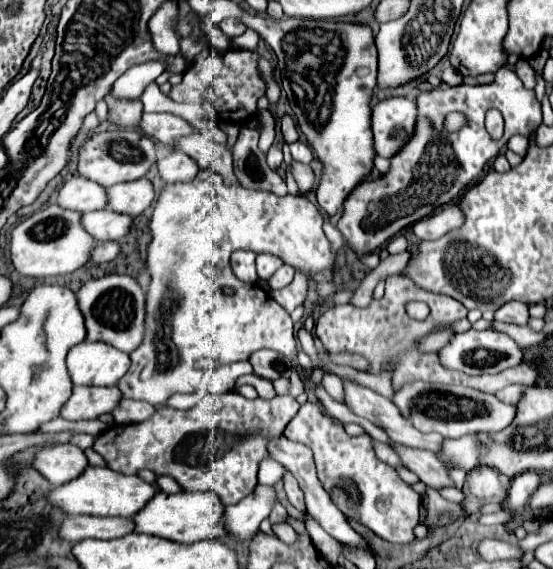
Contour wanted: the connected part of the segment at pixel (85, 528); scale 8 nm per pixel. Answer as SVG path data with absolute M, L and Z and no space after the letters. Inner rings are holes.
M72 516L64 526L60 526L60 536L70 542L80 542L86 538L122 538L126 534L132 534L136 528L132 518L124 516Z

